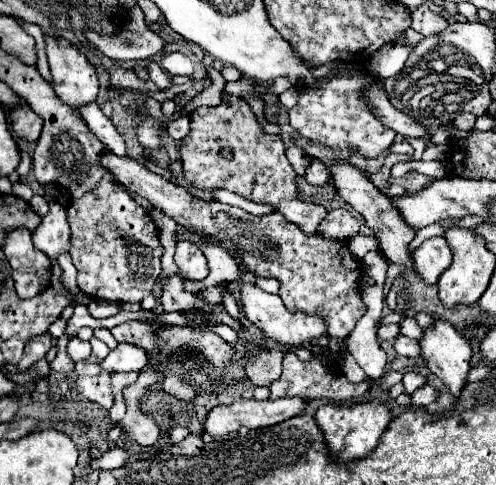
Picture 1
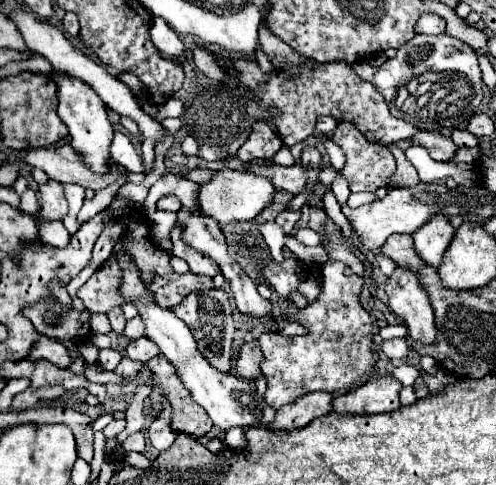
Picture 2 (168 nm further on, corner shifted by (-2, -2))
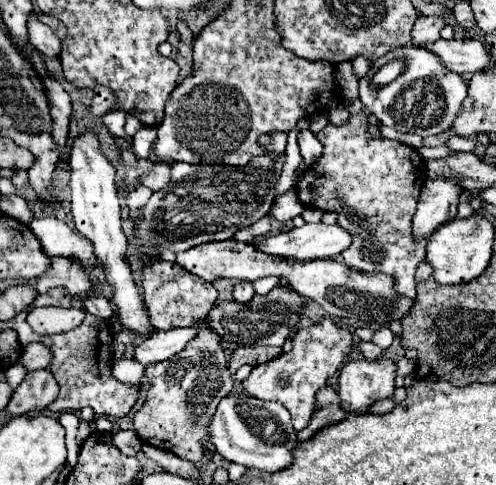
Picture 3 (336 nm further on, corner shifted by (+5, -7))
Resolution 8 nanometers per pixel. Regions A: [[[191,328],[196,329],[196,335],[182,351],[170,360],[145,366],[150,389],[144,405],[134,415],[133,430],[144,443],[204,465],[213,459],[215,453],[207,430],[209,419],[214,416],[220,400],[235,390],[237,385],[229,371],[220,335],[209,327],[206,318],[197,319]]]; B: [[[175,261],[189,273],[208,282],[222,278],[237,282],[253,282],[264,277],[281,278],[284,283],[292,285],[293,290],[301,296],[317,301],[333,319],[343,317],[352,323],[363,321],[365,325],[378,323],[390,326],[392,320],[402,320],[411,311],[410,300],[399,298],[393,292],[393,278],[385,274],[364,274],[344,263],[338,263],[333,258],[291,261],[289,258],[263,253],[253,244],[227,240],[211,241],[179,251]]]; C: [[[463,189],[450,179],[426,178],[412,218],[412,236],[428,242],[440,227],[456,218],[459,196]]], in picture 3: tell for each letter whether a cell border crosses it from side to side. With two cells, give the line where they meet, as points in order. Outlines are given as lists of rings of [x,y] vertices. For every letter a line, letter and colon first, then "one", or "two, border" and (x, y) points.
A: one
B: one
C: one

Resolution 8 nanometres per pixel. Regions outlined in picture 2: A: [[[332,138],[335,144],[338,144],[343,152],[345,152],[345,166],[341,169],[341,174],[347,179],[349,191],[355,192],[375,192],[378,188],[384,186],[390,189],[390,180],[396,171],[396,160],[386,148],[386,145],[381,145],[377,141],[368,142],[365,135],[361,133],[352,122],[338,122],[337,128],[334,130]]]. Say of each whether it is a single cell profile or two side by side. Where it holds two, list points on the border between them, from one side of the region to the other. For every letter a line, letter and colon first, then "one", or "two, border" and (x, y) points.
A: one

